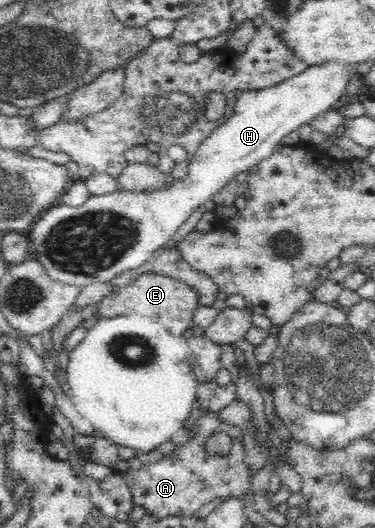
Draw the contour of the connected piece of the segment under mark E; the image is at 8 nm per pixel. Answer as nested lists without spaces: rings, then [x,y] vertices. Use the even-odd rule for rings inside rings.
[[[149,272],[134,279],[128,287],[115,289],[116,291],[113,291],[106,301],[98,304],[98,311],[90,319],[82,321],[81,327],[90,330],[97,323],[98,315],[101,318],[112,318],[115,315],[120,316],[122,313],[136,312],[137,315],[152,318],[170,334],[183,337],[183,334],[193,325],[194,313],[200,306],[197,292],[188,287],[186,283],[182,284],[174,278],[170,278],[170,275]]]

